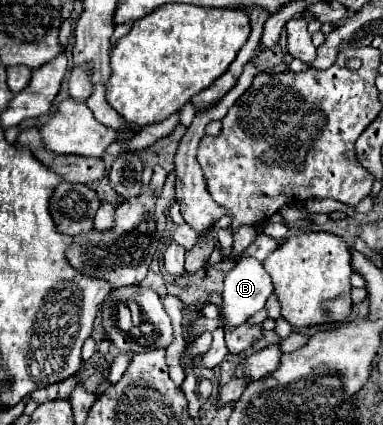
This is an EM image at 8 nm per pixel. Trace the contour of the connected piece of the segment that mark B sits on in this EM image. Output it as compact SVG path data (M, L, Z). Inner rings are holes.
M244 257L240 261L236 261L236 265L226 273L224 277L224 313L220 315L222 325L240 325L244 323L248 317L252 317L256 311L260 311L266 305L266 299L272 295L274 287L272 287L272 279L270 275L264 271L264 265L254 259L254 257Z

